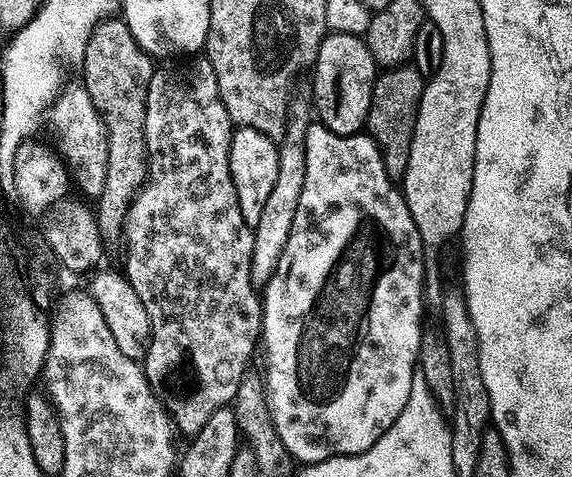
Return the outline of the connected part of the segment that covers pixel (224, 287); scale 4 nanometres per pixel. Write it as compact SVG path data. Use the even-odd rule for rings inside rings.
M197 59L182 68L158 67L154 71L145 115L147 175L129 204L123 231L123 275L139 294L149 319L149 342L143 357L145 378L173 428L185 438L197 436L215 410L236 400L239 386L250 371L249 359L259 348L263 303L251 278L253 228L239 210L231 178L229 151L235 125L219 98L215 70L208 60Z

